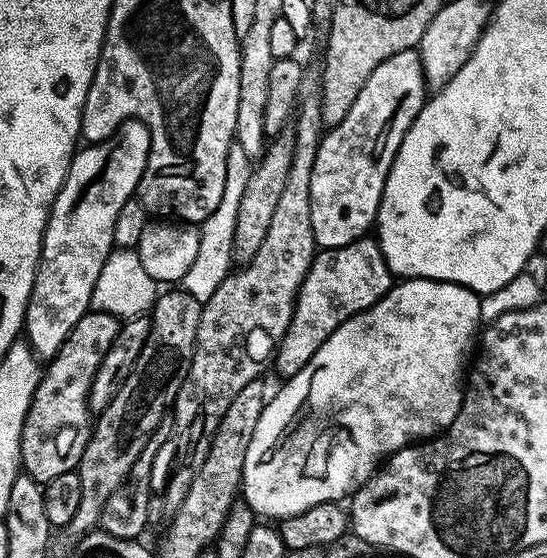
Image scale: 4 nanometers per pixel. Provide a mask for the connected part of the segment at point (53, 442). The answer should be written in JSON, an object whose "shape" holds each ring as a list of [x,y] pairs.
{"shape":[[[89,310],[68,333],[64,345],[46,364],[42,373],[42,380],[36,385],[36,393],[32,397],[32,405],[28,409],[28,417],[24,421],[24,429],[20,437],[20,464],[25,474],[31,475],[36,482],[45,484],[52,481],[52,477],[60,477],[60,473],[75,470],[82,460],[82,454],[87,441],[92,434],[92,412],[88,405],[88,393],[92,385],[92,377],[96,377],[96,369],[100,361],[104,361],[104,353],[108,353],[108,345],[116,341],[120,321],[114,315],[103,311]]]}

